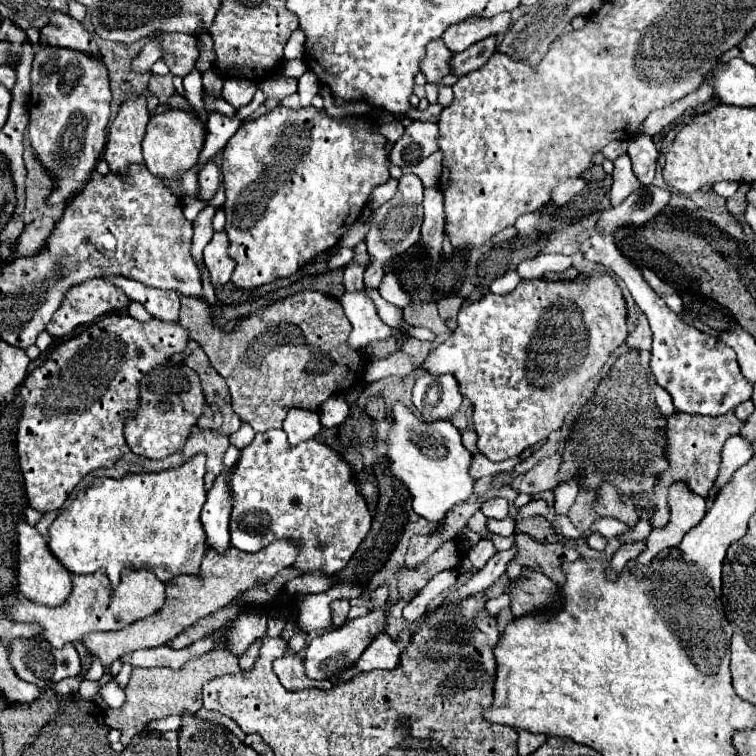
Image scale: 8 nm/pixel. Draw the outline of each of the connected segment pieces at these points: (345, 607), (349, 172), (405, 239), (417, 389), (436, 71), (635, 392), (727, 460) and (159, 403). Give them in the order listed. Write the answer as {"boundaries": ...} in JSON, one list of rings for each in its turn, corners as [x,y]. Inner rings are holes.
{"boundaries":[[[[334,600],[332,604],[330,604],[330,612],[332,612],[332,624],[334,626],[340,626],[340,624],[344,624],[346,622],[346,614],[348,614],[348,610],[350,610],[350,602],[348,600]]],[[[276,106],[274,110],[266,112],[264,116],[258,116],[254,120],[244,122],[238,132],[228,140],[226,148],[224,148],[224,160],[222,160],[222,176],[224,176],[224,184],[226,184],[226,234],[230,238],[230,246],[228,246],[228,256],[236,262],[236,270],[232,274],[232,282],[234,286],[242,288],[242,290],[250,290],[250,288],[258,288],[264,284],[270,284],[276,278],[284,278],[284,276],[292,276],[296,270],[300,270],[304,264],[308,264],[314,256],[334,248],[338,244],[338,240],[342,238],[342,234],[360,218],[364,206],[370,200],[370,194],[376,186],[382,186],[390,180],[390,152],[386,148],[388,140],[376,132],[372,120],[364,118],[364,116],[344,116],[344,118],[332,118],[326,114],[326,110],[318,110],[314,106],[306,106],[306,108],[286,108],[286,106]]],[[[404,174],[400,178],[400,186],[394,198],[382,204],[380,208],[372,210],[372,214],[364,220],[368,224],[366,244],[368,244],[368,256],[370,256],[370,266],[364,272],[364,284],[368,288],[378,288],[378,284],[384,278],[386,262],[390,262],[396,254],[406,252],[410,246],[418,242],[420,226],[422,226],[422,198],[424,198],[424,186],[420,178],[414,174]]],[[[424,370],[414,384],[412,402],[424,420],[450,420],[462,404],[460,384],[452,374],[430,374]]],[[[436,38],[426,46],[426,56],[420,60],[420,72],[430,84],[440,82],[448,74],[448,58],[452,58],[452,52],[444,46],[442,38]]],[[[630,348],[626,354],[620,354],[608,374],[598,382],[594,396],[582,406],[578,420],[570,428],[570,436],[564,440],[564,462],[558,470],[558,484],[596,478],[598,484],[614,484],[624,496],[654,490],[658,472],[668,468],[664,454],[666,422],[674,412],[670,394],[656,384],[650,370],[650,352]]],[[[740,436],[728,438],[728,442],[724,444],[724,450],[722,450],[720,474],[716,478],[718,492],[730,482],[730,478],[734,474],[732,470],[738,470],[740,466],[744,466],[752,456],[754,456],[754,450],[752,450],[752,446],[746,440],[742,440]]],[[[174,362],[158,364],[140,380],[140,400],[136,414],[124,422],[126,444],[134,454],[146,458],[166,458],[174,454],[182,450],[192,426],[196,426],[196,420],[202,414],[202,406],[204,396],[200,378],[194,370]]]]}

